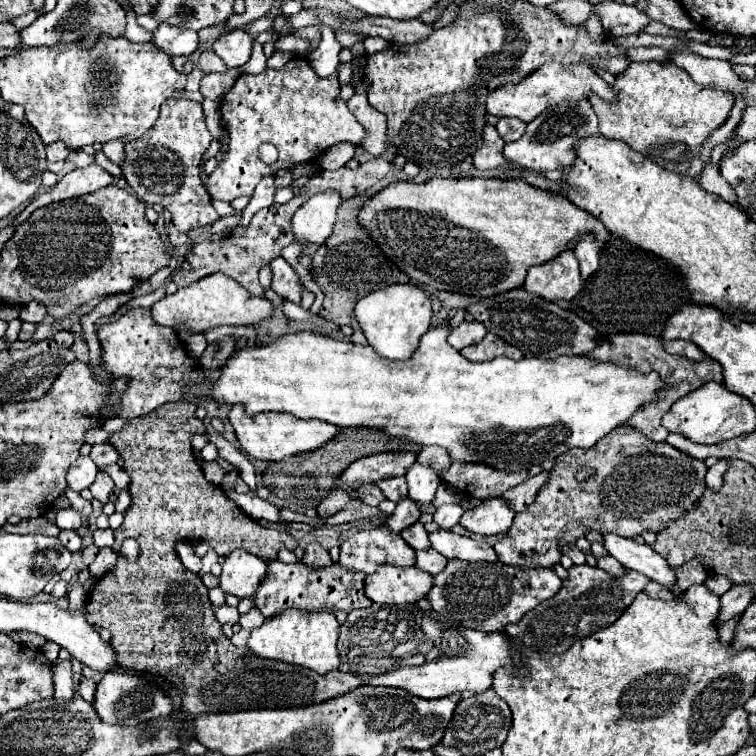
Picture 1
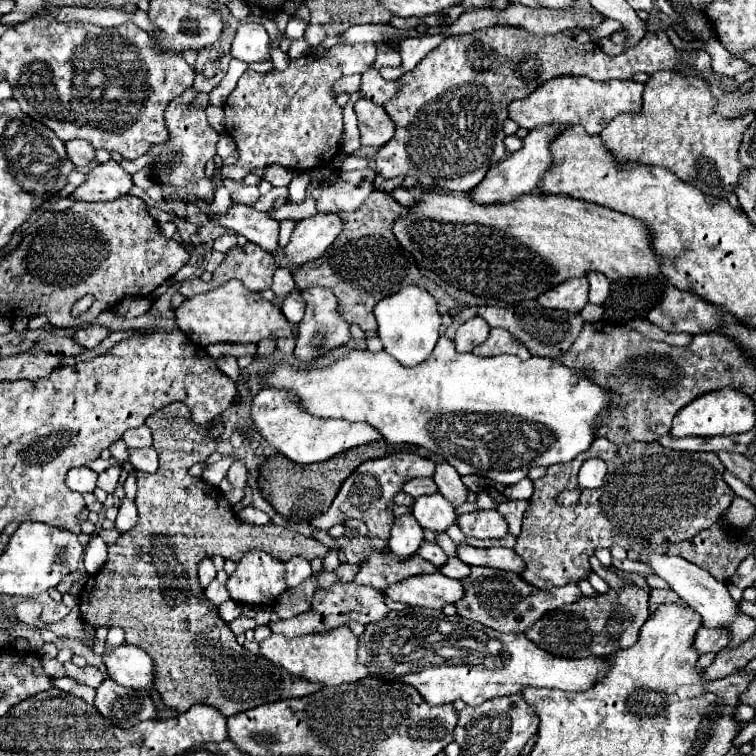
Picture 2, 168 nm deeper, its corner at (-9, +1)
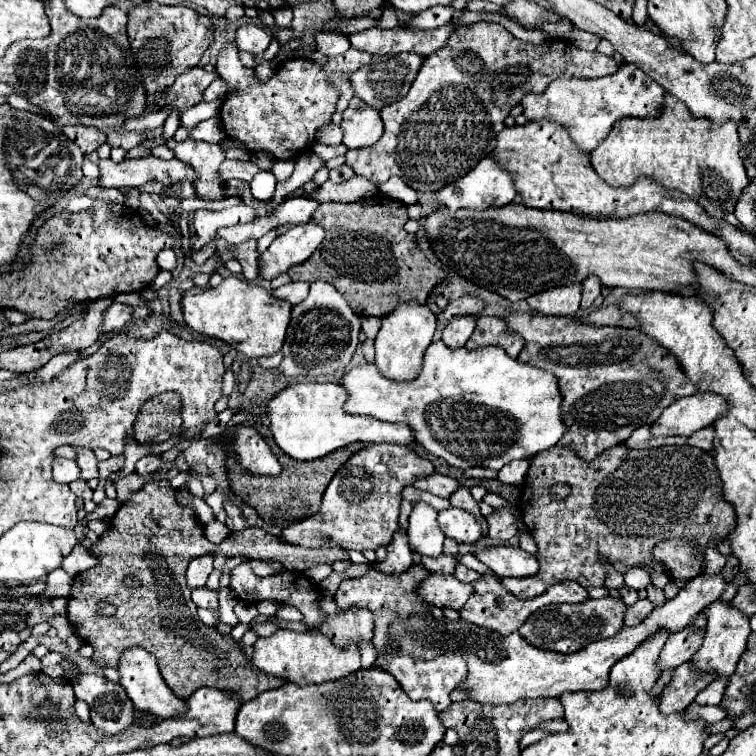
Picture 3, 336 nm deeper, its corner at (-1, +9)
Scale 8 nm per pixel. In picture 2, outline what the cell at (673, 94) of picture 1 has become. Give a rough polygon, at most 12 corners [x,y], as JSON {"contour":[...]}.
{"contour":[[650,75],[602,133],[616,163],[728,199],[754,115],[724,119],[700,77]]}

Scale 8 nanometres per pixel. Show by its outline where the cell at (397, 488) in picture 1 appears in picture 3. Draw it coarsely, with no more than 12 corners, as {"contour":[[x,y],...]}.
{"contour":[[432,473],[414,481],[420,491],[448,497],[458,489],[452,477]]}

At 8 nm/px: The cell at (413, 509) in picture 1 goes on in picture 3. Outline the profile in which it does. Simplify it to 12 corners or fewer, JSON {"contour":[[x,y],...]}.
{"contour":[[396,529],[386,545],[388,557],[374,563],[384,573],[400,573],[412,565],[408,535]]}

